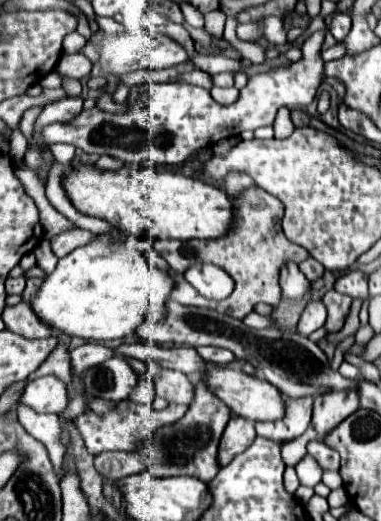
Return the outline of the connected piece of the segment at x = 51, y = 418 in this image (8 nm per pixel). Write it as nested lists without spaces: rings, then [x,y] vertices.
[[[27,408],[25,414],[17,414],[17,418],[31,436],[35,436],[39,442],[43,442],[47,446],[47,452],[49,452],[49,458],[51,458],[55,470],[59,472],[59,476],[63,476],[65,448],[61,442],[59,416],[57,414],[37,414],[37,412],[31,412],[31,408]]]

